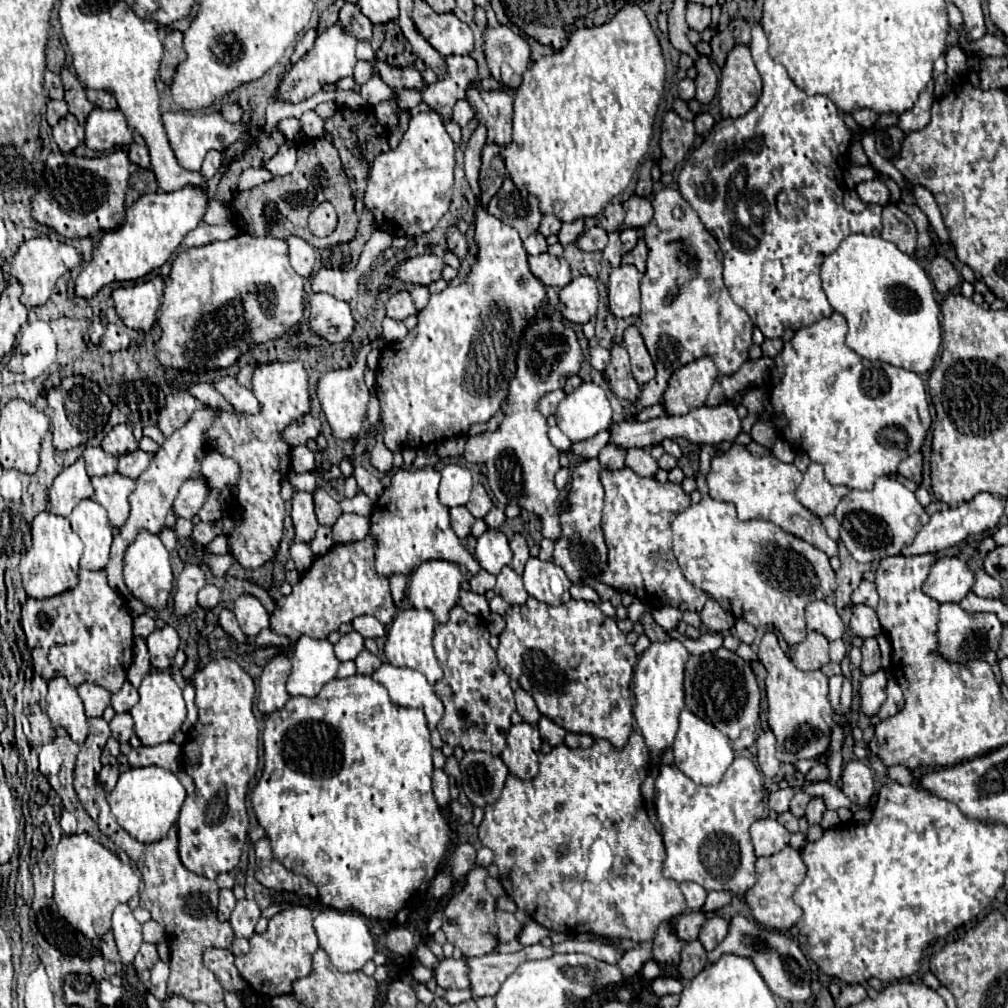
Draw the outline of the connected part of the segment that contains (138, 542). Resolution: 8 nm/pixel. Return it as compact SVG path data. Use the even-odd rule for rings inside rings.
M140 532L138 538L128 546L124 556L124 582L134 598L138 598L142 604L154 610L162 610L168 606L172 588L174 588L174 576L170 566L170 554L160 542L158 536L150 532Z

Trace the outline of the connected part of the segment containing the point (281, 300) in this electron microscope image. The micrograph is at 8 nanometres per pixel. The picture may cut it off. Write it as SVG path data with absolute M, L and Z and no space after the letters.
M240 234L232 240L226 242L212 242L206 246L198 246L198 248L186 248L184 252L180 252L176 256L176 260L172 262L172 270L168 276L168 284L164 288L164 300L162 300L162 308L158 314L158 324L160 324L160 340L154 344L154 352L158 362L164 368L174 368L178 372L204 372L204 370L218 370L218 368L230 368L240 356L244 356L250 348L254 348L256 344L268 342L268 340L276 340L280 336L284 336L292 326L296 326L302 320L304 314L304 278L300 274L294 272L294 268L290 266L288 260L288 244L280 238L272 238L272 236L250 236L250 234Z

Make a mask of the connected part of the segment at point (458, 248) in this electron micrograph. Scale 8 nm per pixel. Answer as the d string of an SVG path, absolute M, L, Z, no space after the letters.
M450 226L448 228L448 248L458 256L458 258L464 258L468 254L468 240L464 234L458 232L456 226Z

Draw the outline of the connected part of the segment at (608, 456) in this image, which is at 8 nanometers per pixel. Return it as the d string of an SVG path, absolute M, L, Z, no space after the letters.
M608 444L602 448L598 460L600 460L600 466L606 470L620 470L620 468L624 468L624 450Z

